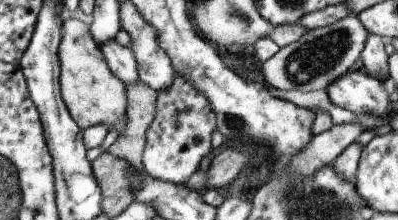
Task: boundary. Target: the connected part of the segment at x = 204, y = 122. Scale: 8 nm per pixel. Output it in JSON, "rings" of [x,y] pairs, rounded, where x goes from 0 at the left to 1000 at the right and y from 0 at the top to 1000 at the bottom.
{"rings":[[[442,332],[432,395],[399,418],[392,541],[382,550],[369,605],[369,655],[359,705],[359,768],[387,814],[465,836],[485,786],[503,768],[513,709],[533,677],[533,605],[550,595],[540,486],[492,386]]]}

